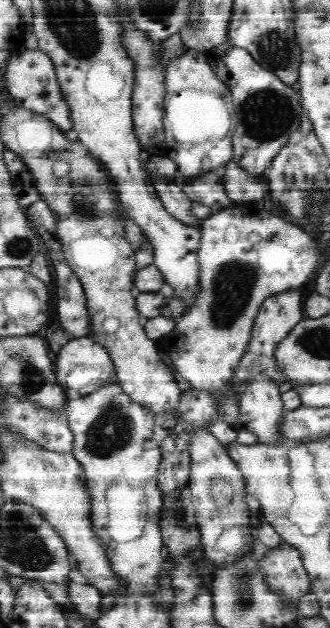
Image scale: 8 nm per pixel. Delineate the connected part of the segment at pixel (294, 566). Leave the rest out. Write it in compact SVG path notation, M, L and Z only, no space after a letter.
M281 539L257 559L263 582L284 605L299 606L301 597L312 593L312 583L304 566L302 553L292 543Z

